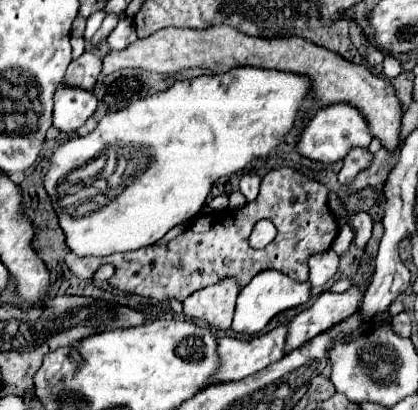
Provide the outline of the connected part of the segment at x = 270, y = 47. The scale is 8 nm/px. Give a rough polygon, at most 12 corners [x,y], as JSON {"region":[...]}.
{"region":[[165,27],[103,59],[103,73],[189,67],[291,71],[317,107],[349,103],[395,153],[387,79],[303,37]]}

